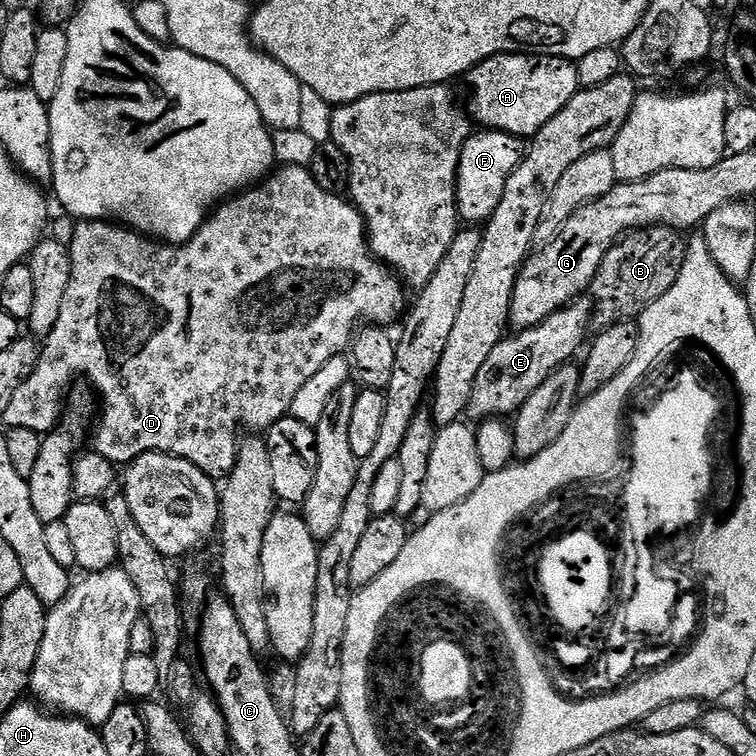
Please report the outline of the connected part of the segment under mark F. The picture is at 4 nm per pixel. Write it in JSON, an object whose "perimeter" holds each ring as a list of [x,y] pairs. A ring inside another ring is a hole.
{"perimeter":[[[480,130],[480,133],[469,135],[460,148],[460,156],[456,161],[456,198],[454,212],[461,221],[468,224],[483,225],[492,217],[505,182],[522,159],[522,144],[515,136],[507,136],[504,132]]]}

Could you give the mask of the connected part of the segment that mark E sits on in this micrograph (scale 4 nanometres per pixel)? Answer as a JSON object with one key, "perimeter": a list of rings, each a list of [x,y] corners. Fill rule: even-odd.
{"perimeter":[[[573,302],[550,314],[550,318],[546,318],[538,326],[512,334],[516,336],[505,335],[497,340],[486,362],[482,362],[478,378],[474,378],[466,409],[467,419],[483,422],[515,414],[524,405],[526,398],[530,398],[530,394],[534,394],[534,390],[538,390],[538,386],[542,386],[542,382],[550,378],[552,372],[573,359],[572,355],[580,348],[580,331],[584,324],[586,328],[585,305],[583,308],[580,302]]]}

